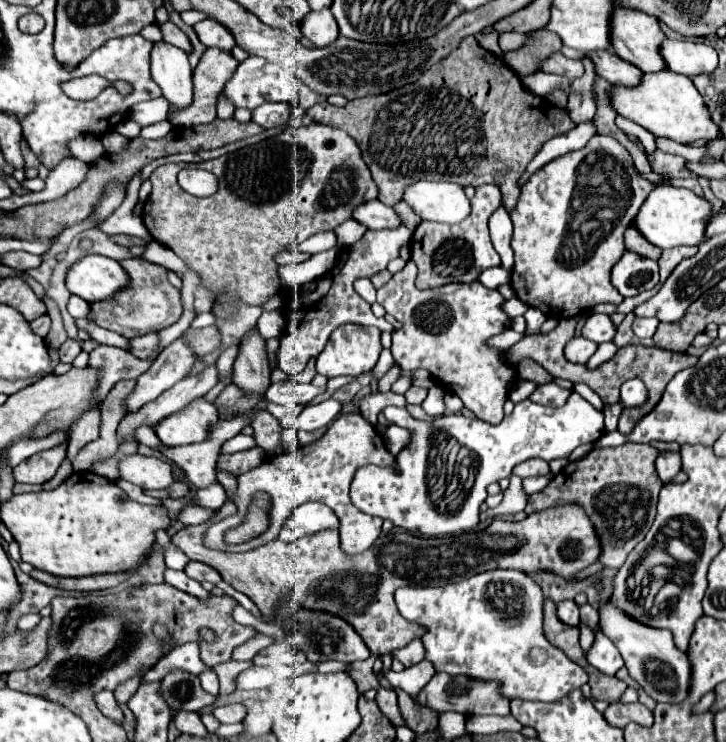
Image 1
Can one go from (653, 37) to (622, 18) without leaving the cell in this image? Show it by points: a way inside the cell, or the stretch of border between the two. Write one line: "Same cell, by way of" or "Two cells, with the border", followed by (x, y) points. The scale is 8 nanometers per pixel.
Same cell, by way of (640, 24)

